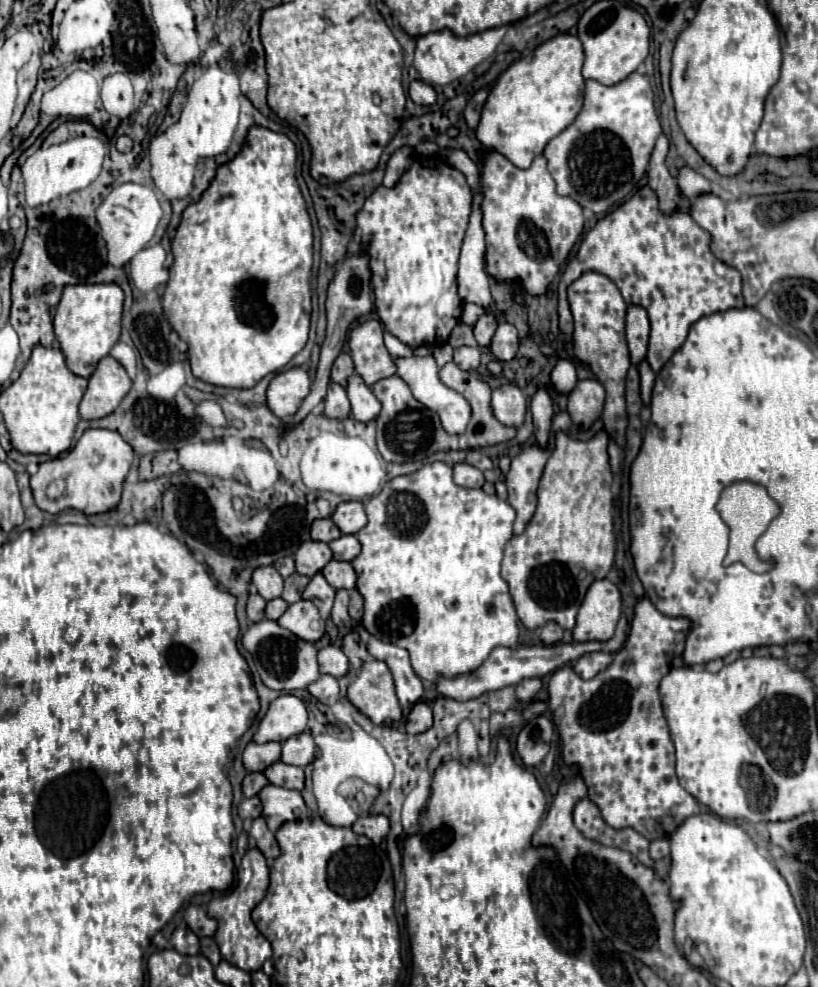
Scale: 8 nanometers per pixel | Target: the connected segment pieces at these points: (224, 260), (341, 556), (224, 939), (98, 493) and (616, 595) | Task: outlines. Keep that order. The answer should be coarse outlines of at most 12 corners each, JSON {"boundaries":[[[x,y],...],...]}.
{"boundaries":[[[252,127],[172,241],[192,373],[250,389],[302,351],[296,145]],[[356,535],[328,545],[338,561],[352,561],[362,549]],[[248,849],[232,893],[214,897],[222,957],[258,971],[272,955],[250,917],[268,887],[260,849]],[[108,429],[30,477],[42,511],[86,515],[118,505],[134,461]],[[594,581],[580,605],[574,641],[608,641],[620,613],[620,589]]]}

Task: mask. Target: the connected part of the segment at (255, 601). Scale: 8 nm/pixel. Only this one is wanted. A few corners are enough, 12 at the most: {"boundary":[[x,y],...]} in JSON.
{"boundary":[[252,593],[246,607],[252,623],[264,619],[266,599]]}

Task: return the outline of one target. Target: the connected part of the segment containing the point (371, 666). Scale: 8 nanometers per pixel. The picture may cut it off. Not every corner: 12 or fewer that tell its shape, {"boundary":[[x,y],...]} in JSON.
{"boundary":[[368,659],[348,685],[372,723],[400,721],[386,663]]}

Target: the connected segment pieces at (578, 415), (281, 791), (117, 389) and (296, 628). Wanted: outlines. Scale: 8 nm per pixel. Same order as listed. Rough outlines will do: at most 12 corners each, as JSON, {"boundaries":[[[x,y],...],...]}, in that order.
{"boundaries":[[[596,379],[578,381],[568,413],[582,429],[602,415],[604,389]],[[266,785],[258,793],[270,831],[310,817],[298,791]],[[106,355],[80,403],[82,419],[110,415],[130,391],[126,369]],[[292,603],[278,623],[300,639],[316,643],[326,625],[316,605]]]}

